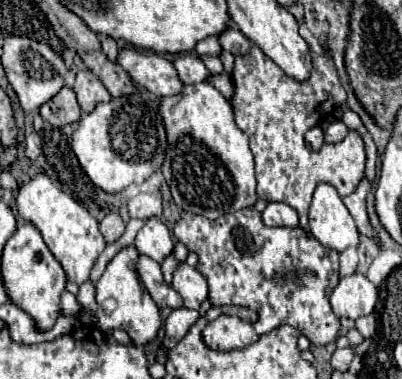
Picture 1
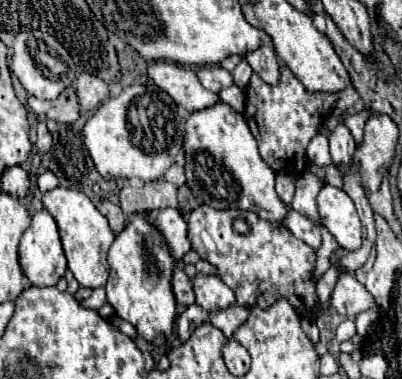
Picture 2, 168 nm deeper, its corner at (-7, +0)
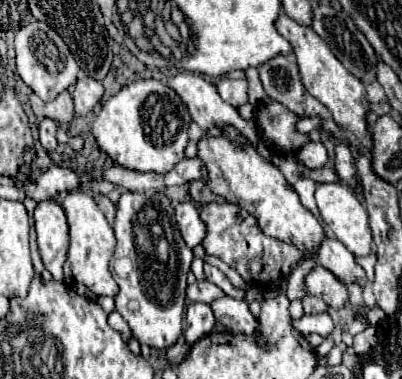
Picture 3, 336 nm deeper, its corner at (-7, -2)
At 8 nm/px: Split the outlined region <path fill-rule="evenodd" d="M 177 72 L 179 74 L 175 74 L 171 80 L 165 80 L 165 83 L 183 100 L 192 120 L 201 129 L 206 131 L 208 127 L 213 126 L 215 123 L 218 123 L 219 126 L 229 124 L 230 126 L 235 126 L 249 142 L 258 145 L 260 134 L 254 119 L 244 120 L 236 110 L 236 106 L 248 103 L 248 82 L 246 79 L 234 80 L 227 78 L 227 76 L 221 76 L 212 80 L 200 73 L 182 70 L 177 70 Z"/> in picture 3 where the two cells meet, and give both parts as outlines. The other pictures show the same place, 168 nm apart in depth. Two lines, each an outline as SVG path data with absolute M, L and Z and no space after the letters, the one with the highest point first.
M177 70L177 72L179 74L175 74L171 80L165 80L165 83L179 95L181 100L183 100L192 120L195 121L201 129L206 131L208 127L213 126L215 123L218 123L219 126L229 124L230 126L235 126L235 128L237 128L237 130L239 130L239 132L241 132L249 142L258 145L260 134L254 119L244 120L244 118L241 118L236 107L231 106L231 104L227 104L227 102L219 96L215 85L213 85L212 79L206 78L200 73L182 70Z
M221 76L214 78L213 85L227 104L236 107L248 103L248 82L246 79L234 80L227 78L227 76Z

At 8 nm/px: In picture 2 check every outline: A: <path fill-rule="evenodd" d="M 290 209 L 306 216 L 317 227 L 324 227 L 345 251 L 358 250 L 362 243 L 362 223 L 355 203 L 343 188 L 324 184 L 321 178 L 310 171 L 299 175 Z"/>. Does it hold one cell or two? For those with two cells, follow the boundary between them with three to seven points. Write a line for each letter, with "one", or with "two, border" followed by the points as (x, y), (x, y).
A: two, border (324, 184), (316, 195), (317, 211), (323, 226)

